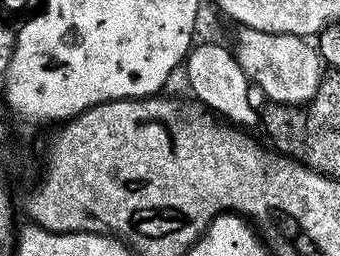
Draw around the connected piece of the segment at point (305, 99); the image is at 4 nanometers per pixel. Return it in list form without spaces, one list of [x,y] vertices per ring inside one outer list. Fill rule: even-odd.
[[[241,26],[237,31],[238,43],[234,46],[234,56],[256,89],[258,87],[276,103],[306,105],[312,101],[324,74],[324,65],[317,50],[305,38],[256,31],[246,26]]]

